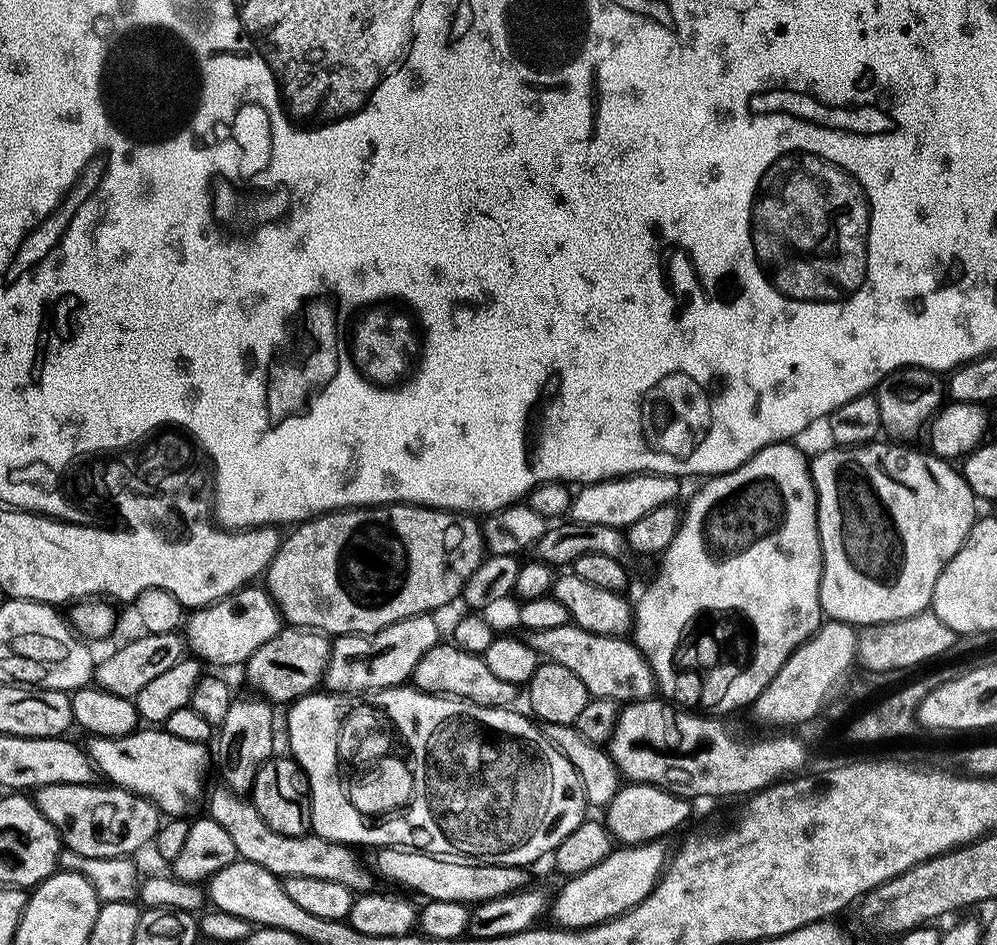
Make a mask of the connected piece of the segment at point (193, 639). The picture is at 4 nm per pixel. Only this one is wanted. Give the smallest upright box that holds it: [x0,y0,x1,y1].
[186,586,282,668]

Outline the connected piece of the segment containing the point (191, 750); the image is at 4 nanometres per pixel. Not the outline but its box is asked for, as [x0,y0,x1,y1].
[86,730,208,818]

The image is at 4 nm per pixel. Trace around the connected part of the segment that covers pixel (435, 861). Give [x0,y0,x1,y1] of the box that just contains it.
[375,848,529,906]

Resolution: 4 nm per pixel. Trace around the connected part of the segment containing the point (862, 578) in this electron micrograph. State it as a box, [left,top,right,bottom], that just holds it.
[811,442,978,630]

